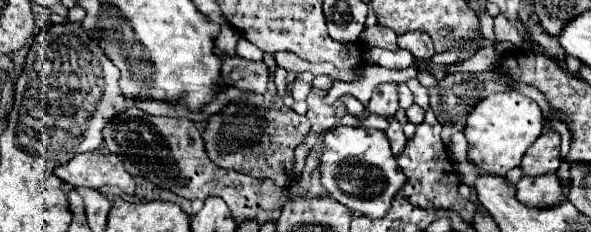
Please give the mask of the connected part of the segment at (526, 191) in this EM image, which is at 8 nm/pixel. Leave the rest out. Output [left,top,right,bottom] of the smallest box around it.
[516,173,566,207]

